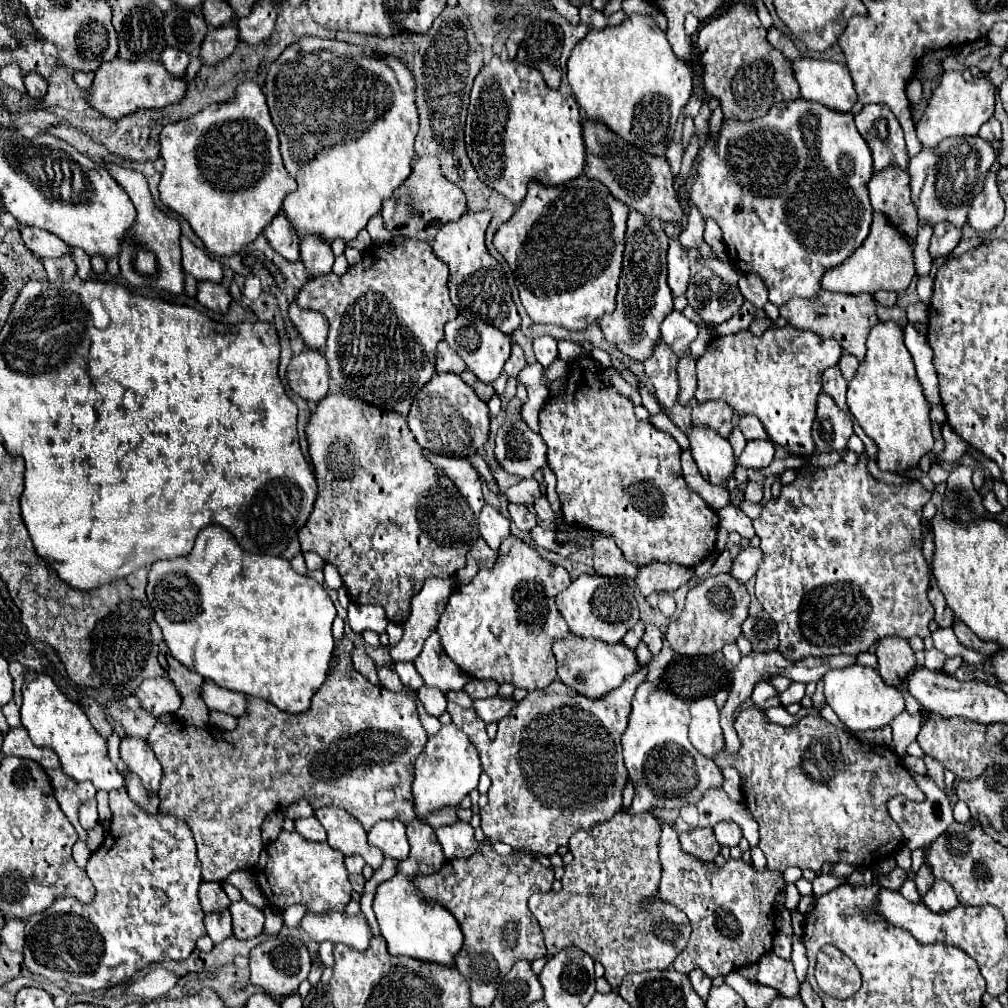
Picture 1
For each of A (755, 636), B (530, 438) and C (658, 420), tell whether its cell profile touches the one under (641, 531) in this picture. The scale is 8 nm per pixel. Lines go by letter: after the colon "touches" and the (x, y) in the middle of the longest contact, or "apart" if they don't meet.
A: apart
B: touches (546, 447)
C: touches (668, 433)

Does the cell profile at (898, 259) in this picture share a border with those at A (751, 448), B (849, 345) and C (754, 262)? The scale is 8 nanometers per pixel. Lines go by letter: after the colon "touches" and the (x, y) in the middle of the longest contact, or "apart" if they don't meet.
A: apart
B: touches (846, 293)
C: touches (849, 256)

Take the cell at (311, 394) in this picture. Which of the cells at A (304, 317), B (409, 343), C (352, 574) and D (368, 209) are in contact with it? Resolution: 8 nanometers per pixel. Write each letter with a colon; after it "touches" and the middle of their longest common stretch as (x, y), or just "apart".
A: touches (314, 349)
B: touches (327, 368)
C: touches (323, 398)
D: apart

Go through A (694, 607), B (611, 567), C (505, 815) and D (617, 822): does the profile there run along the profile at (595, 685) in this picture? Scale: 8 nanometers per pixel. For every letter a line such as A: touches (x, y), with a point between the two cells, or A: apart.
A: apart
B: apart
C: touches (598, 697)
D: apart

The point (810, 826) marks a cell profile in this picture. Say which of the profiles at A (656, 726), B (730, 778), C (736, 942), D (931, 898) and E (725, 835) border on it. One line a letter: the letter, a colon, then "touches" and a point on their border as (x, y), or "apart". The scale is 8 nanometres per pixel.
A: touches (717, 764)
B: touches (739, 778)
C: touches (774, 871)
D: apart
E: apart

